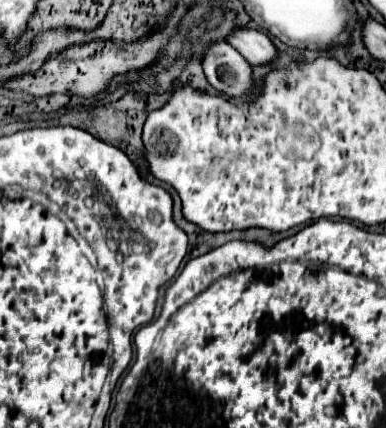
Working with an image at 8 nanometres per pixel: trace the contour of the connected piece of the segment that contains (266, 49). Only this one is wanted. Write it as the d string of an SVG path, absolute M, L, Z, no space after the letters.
M239 28L229 38L229 44L237 48L251 66L267 66L279 58L279 50L271 42L271 38L259 30Z

